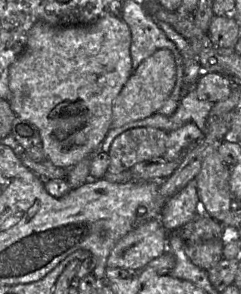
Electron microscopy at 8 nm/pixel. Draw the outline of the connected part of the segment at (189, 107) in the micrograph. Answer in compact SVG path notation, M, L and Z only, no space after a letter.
M191 88L181 96L178 107L172 115L165 116L156 113L142 120L127 123L126 125L130 126L126 126L125 130L120 134L127 130L140 127L162 129L169 133L188 122L195 123L200 130L204 131L207 124L207 118L213 105L214 103L210 101L200 100L197 96L196 89Z

